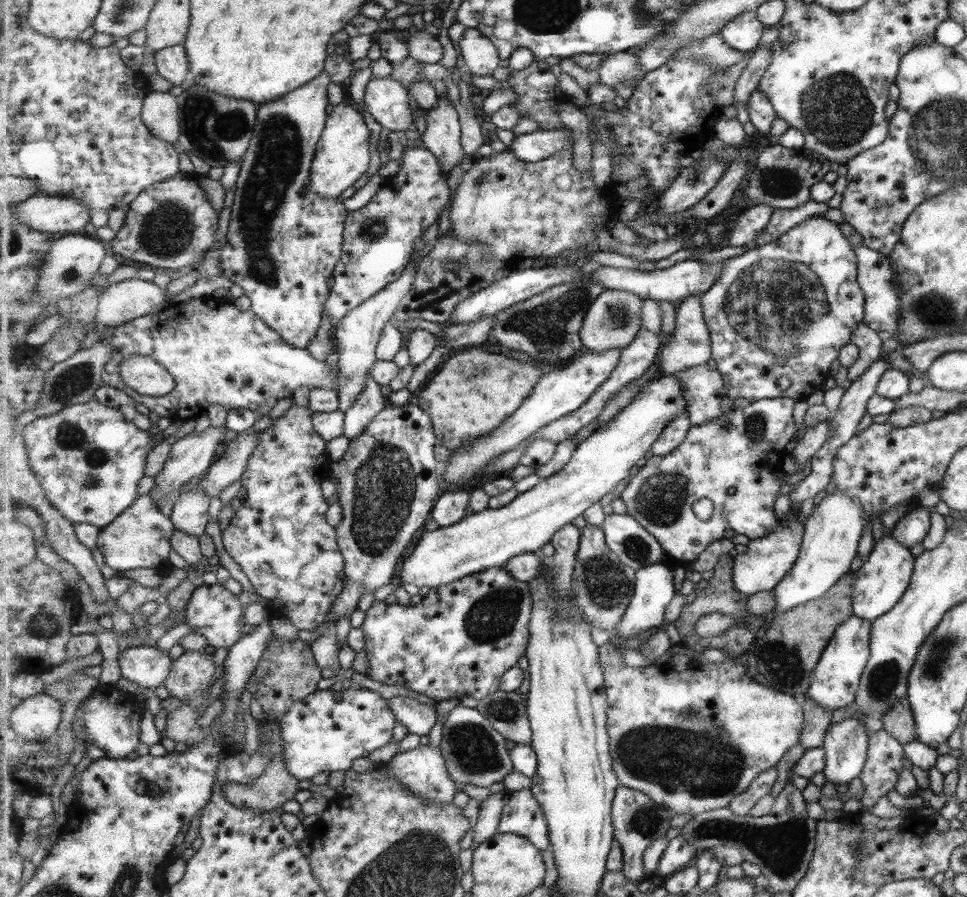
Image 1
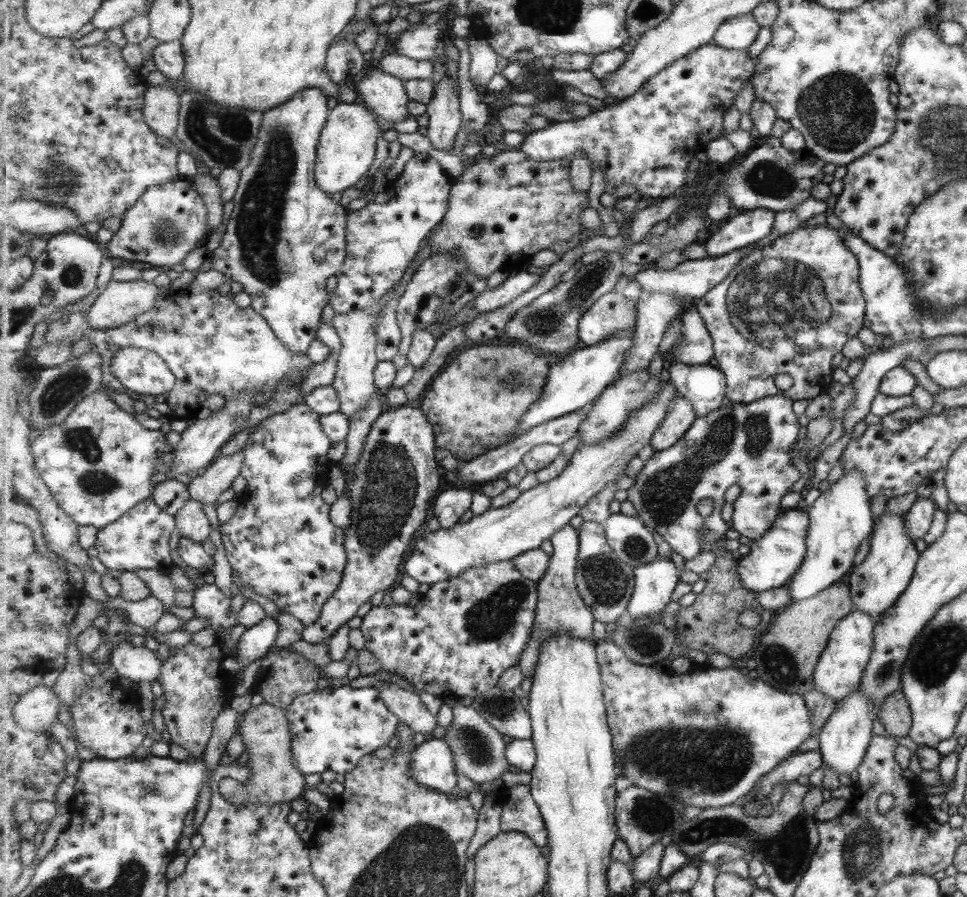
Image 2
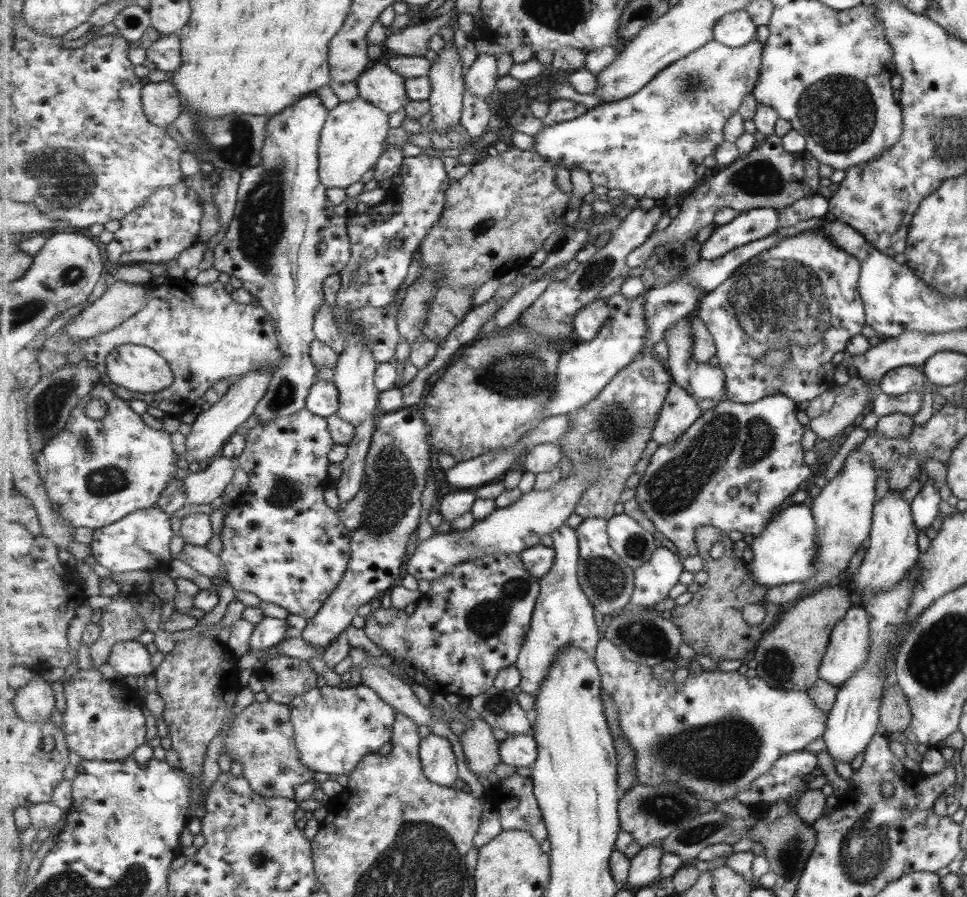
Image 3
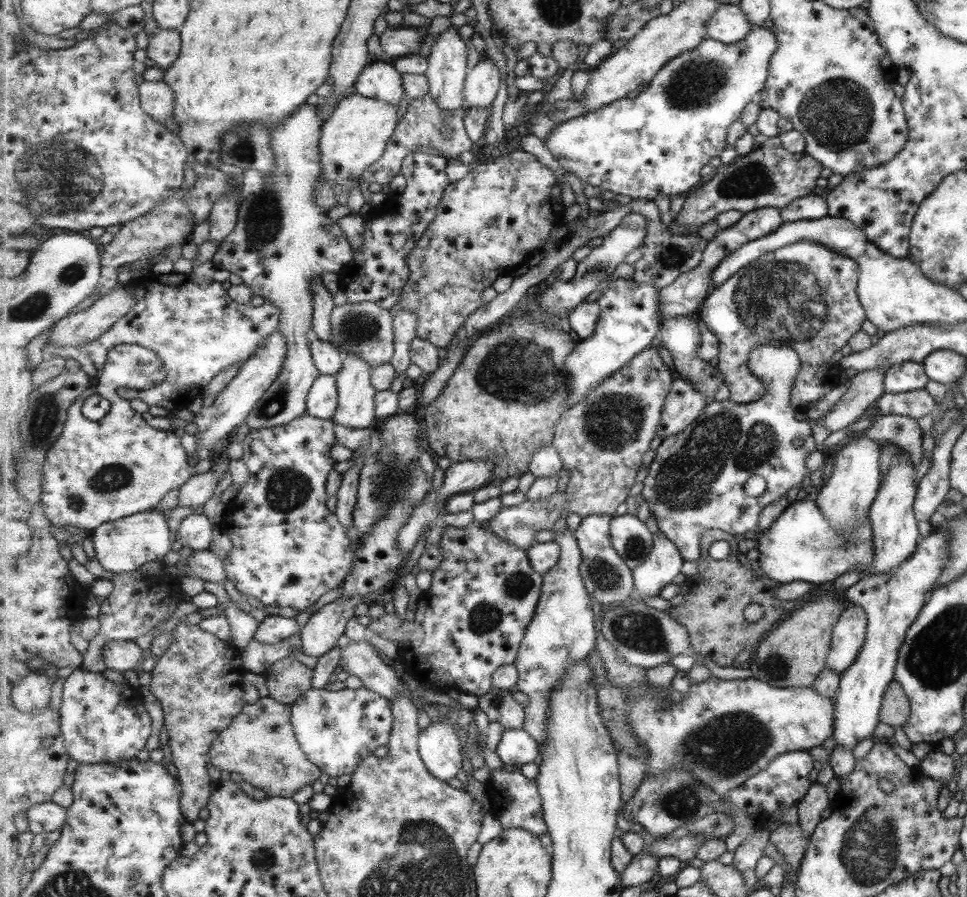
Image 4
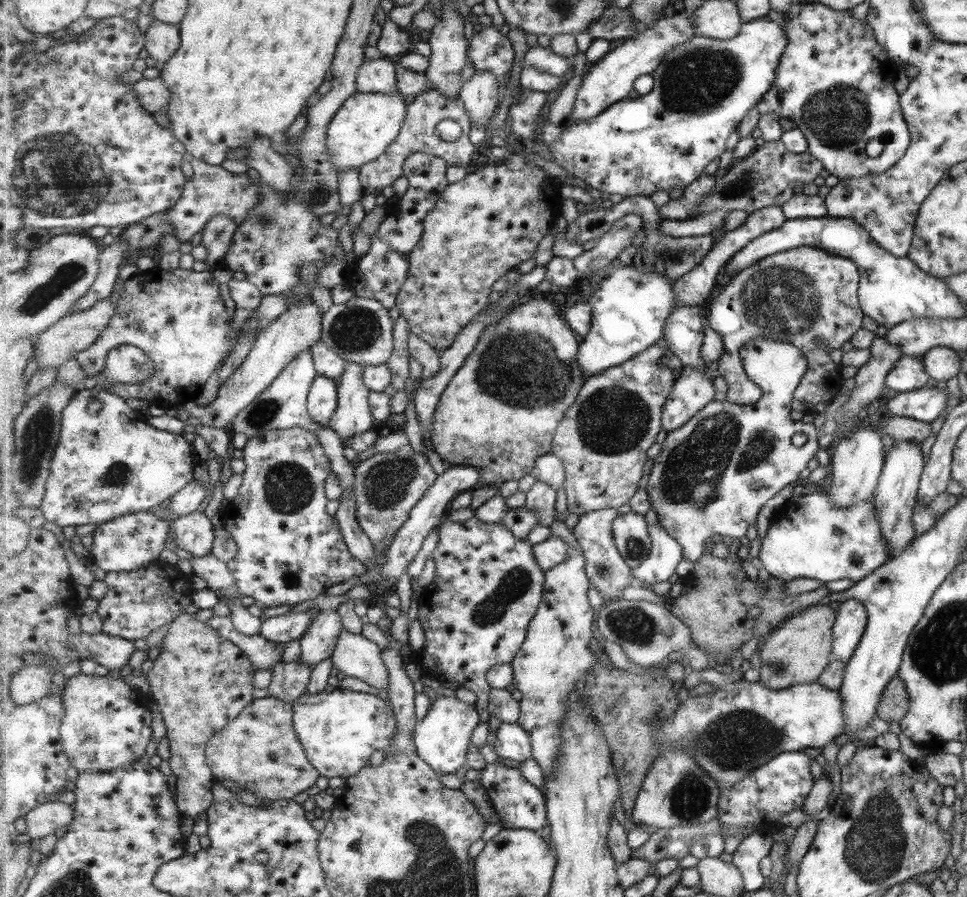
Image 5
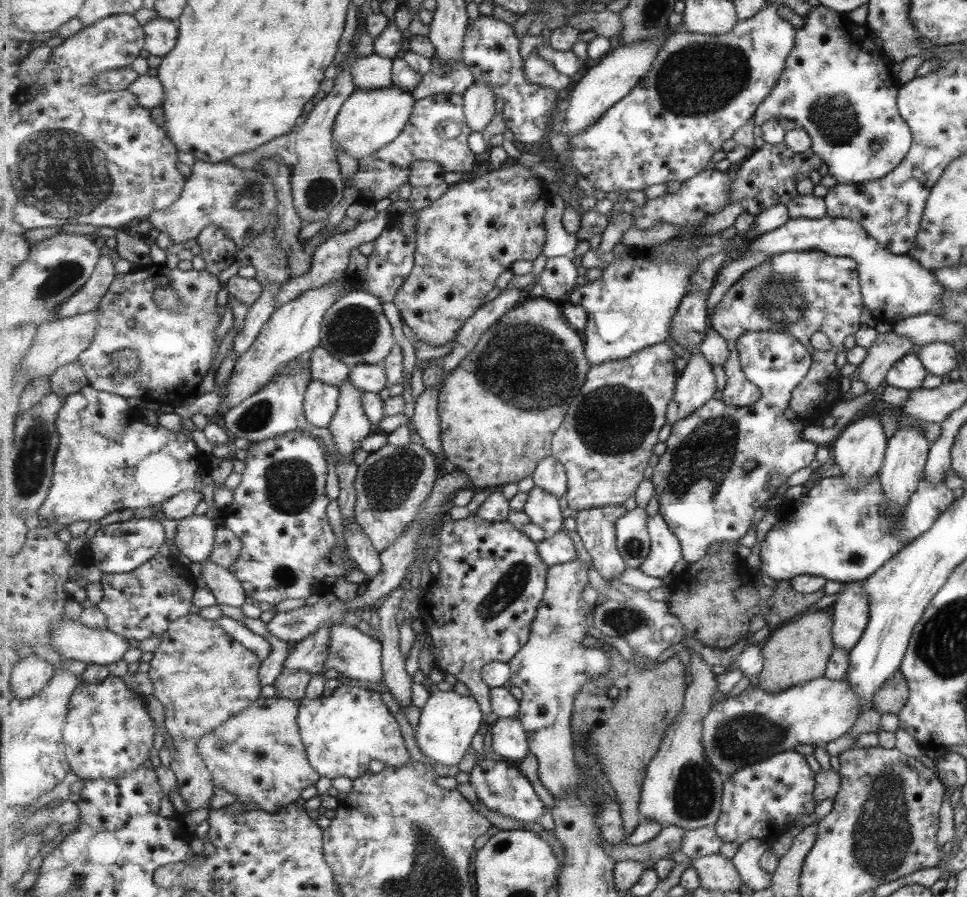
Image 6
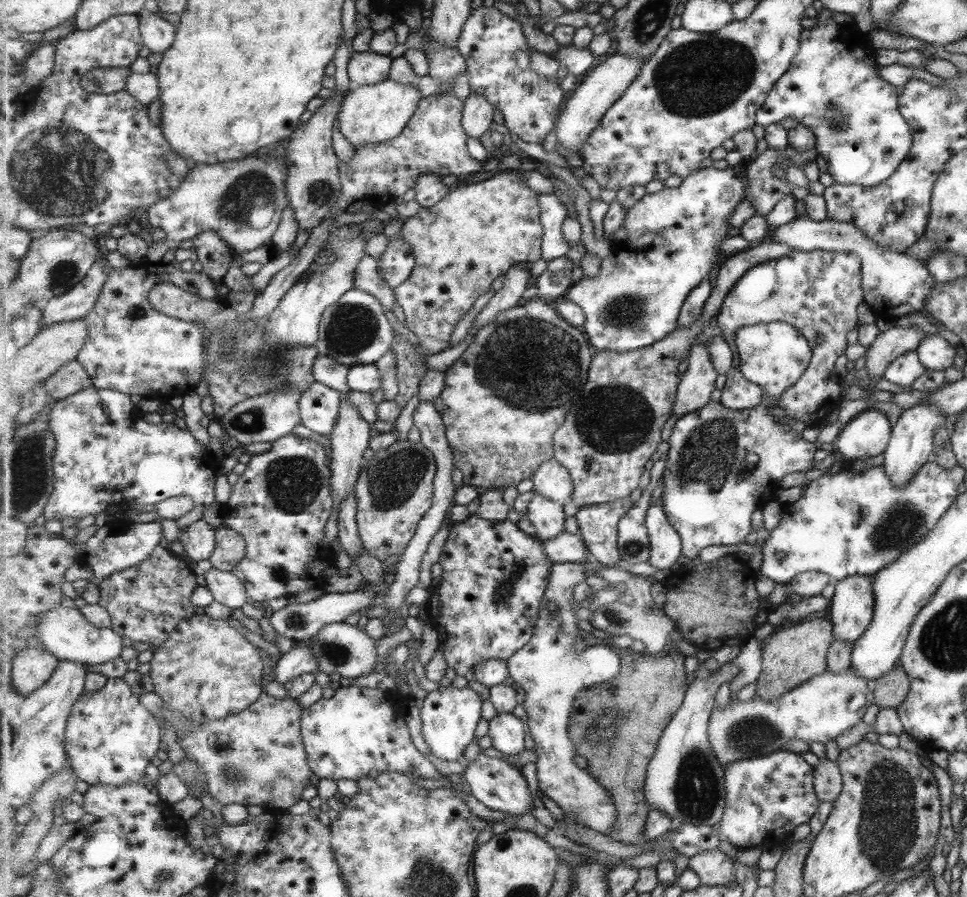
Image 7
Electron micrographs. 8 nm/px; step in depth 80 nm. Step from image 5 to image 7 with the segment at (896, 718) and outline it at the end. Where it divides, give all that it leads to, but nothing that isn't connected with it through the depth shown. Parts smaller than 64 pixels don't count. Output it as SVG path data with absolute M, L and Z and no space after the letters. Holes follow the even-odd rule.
M898 662L888 674L873 680L872 701L878 708L896 708L904 702L909 689L909 678Z

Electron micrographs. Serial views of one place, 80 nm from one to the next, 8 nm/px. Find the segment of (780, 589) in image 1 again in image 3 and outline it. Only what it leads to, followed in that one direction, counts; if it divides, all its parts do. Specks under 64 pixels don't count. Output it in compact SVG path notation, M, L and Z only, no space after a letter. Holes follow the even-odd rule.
M852 450L839 470L811 502L813 518L816 520L817 558L814 573L805 581L805 592L817 591L823 584L845 571L855 549L866 545L872 525L873 484L875 471L866 452Z

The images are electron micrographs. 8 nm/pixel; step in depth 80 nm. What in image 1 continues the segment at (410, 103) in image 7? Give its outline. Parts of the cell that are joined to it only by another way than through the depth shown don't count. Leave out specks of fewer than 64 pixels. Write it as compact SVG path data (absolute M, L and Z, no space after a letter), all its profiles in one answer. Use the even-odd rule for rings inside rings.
M346 102L334 107L327 119L326 128L313 161L310 176L312 191L325 198L339 199L349 186L353 186L369 170L369 162L371 162L369 128L363 116L357 109L351 107L351 103Z

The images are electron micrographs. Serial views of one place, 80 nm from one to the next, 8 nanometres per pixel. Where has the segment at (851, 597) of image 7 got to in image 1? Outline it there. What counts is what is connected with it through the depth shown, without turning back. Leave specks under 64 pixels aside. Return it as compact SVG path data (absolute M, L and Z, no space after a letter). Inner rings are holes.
M851 616L845 620L845 623L839 625L820 655L816 668L812 672L812 683L803 697L812 700L817 706L831 711L851 704L856 698L860 674L868 660L870 638L871 624L859 617Z

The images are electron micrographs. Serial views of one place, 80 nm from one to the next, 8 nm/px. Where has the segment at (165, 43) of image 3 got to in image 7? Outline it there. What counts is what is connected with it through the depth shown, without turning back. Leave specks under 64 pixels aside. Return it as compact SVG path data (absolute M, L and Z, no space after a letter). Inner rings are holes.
M144 9L140 15L140 28L144 45L152 52L167 52L175 43L177 26Z

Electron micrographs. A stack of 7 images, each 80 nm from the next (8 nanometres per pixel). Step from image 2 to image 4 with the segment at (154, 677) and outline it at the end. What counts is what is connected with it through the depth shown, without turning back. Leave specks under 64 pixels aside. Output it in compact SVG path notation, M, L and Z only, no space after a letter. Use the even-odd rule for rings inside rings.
M132 639L110 640L104 646L106 666L119 672L135 670L143 662L143 648Z

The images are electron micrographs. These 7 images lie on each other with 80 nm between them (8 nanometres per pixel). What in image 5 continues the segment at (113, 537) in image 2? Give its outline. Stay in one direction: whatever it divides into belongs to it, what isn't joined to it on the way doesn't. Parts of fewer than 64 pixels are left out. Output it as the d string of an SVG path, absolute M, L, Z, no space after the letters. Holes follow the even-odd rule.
M151 512L129 514L119 519L102 523L93 532L90 559L107 573L131 572L143 568L159 559L161 552L167 549L169 522Z

